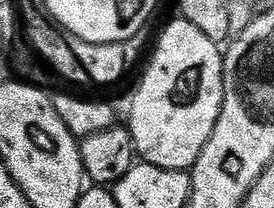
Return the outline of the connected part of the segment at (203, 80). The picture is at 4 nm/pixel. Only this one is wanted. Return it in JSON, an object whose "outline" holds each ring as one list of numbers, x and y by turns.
{"outline":[[176,18,159,36,155,57,131,100,131,137,135,143,138,159,165,170,185,172,195,167,197,158,209,142,217,126,217,118,223,109,223,58,224,53,215,41,205,38,197,26,187,20]]}

